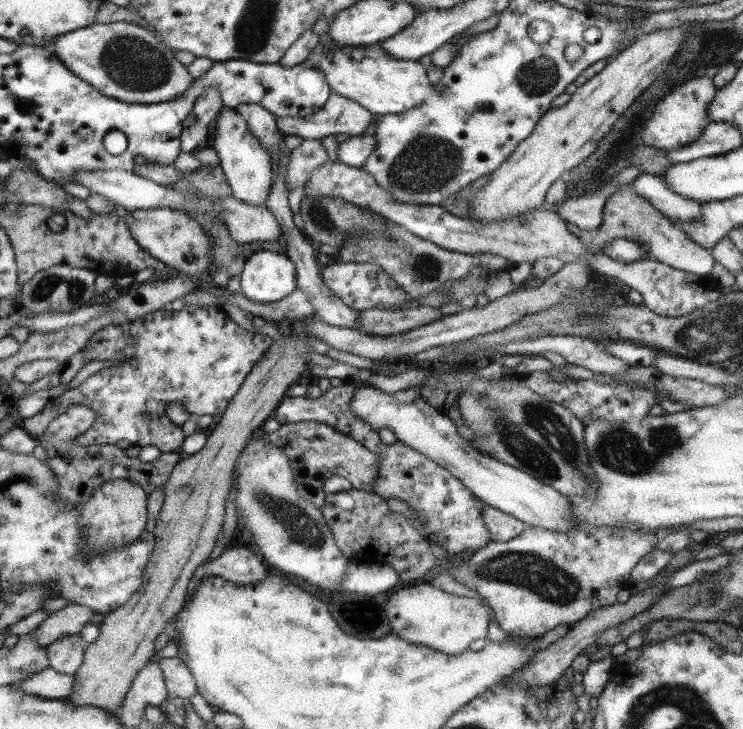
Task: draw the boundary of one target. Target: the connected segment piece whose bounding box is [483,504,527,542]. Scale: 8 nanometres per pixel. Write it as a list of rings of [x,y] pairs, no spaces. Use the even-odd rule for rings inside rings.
[[[483,504],[483,520],[485,520],[485,526],[489,528],[491,542],[509,542],[527,528],[527,524],[523,524],[521,520],[517,520],[501,510],[487,508],[485,504]]]

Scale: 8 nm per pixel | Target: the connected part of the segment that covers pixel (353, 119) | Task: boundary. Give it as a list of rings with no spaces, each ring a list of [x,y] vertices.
[[[333,90],[329,94],[329,100],[325,102],[323,110],[319,110],[317,114],[311,114],[311,116],[305,116],[305,118],[299,118],[299,116],[277,118],[277,128],[285,136],[299,136],[303,140],[317,140],[317,142],[327,138],[327,136],[333,136],[333,134],[349,134],[349,138],[363,136],[363,134],[367,134],[367,130],[373,124],[375,124],[375,116],[371,112],[361,108],[357,102],[347,100],[347,98],[339,96],[339,94],[335,94]]]

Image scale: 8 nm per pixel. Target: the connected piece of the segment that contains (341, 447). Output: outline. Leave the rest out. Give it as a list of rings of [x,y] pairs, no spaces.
[[[297,422],[297,424],[283,424],[275,432],[259,432],[265,442],[281,448],[281,452],[289,458],[289,468],[293,472],[293,486],[297,486],[297,496],[309,502],[315,508],[323,508],[325,494],[323,482],[331,476],[341,476],[351,482],[353,490],[371,492],[373,480],[377,480],[379,462],[373,452],[365,450],[363,444],[357,440],[347,438],[345,434],[337,432],[333,426],[319,424],[319,422]]]

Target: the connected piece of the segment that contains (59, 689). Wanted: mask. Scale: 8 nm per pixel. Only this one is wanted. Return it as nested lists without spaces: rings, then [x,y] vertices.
[[[45,668],[29,678],[23,678],[11,686],[25,690],[27,694],[47,698],[47,700],[65,700],[75,690],[75,678],[55,672],[53,668]]]

